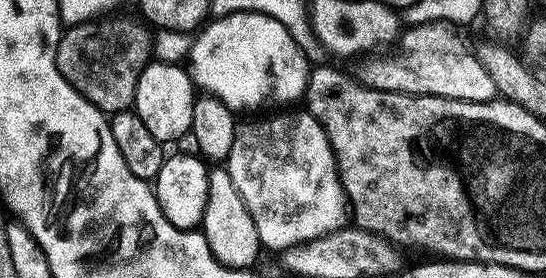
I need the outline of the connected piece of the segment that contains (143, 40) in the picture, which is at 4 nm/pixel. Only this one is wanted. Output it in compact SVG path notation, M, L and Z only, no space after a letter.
M111 18L68 26L60 34L55 58L61 77L104 113L134 108L137 81L153 59L153 37L142 22Z

